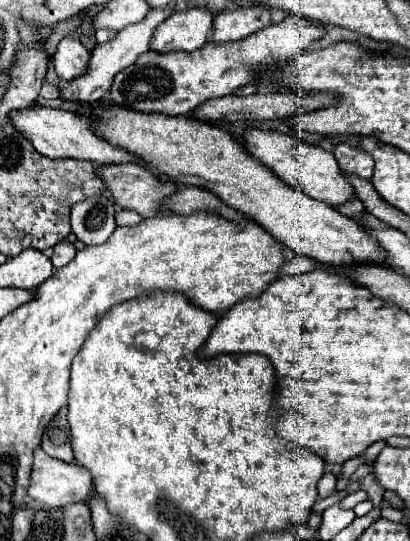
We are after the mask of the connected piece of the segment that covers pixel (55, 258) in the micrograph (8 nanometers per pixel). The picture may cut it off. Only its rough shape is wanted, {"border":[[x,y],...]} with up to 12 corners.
{"border":[[68,240],[54,246],[54,268],[66,266],[76,256],[74,244]]}

